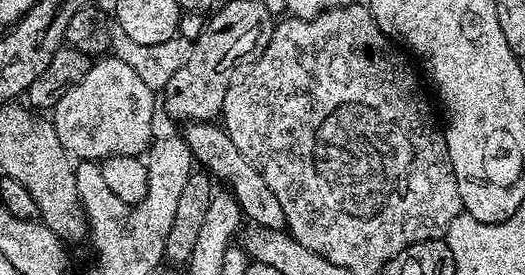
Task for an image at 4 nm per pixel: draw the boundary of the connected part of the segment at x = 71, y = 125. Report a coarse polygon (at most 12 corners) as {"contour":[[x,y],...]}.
{"contour":[[105,55],[51,120],[74,158],[141,157],[155,90]]}

